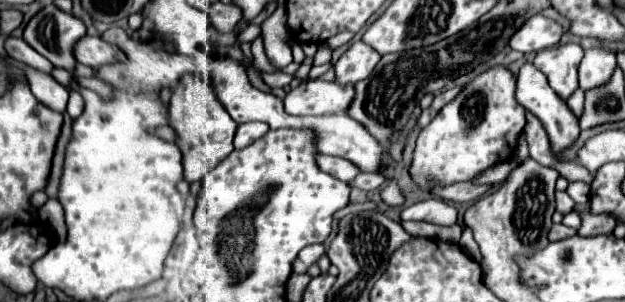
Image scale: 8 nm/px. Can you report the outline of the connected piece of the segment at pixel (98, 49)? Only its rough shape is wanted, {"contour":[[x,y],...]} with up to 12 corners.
{"contour":[[102,36],[80,38],[74,56],[100,68],[126,60],[118,46]]}

